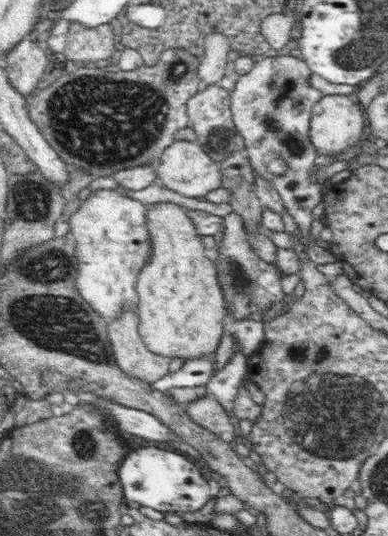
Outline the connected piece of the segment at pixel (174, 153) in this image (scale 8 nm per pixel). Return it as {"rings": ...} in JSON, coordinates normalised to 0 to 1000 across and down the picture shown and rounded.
{"rings":[[[448,261],[410,293],[402,306],[405,338],[415,347],[487,369],[523,371],[544,354],[570,349],[570,302],[544,295],[510,265]]]}

